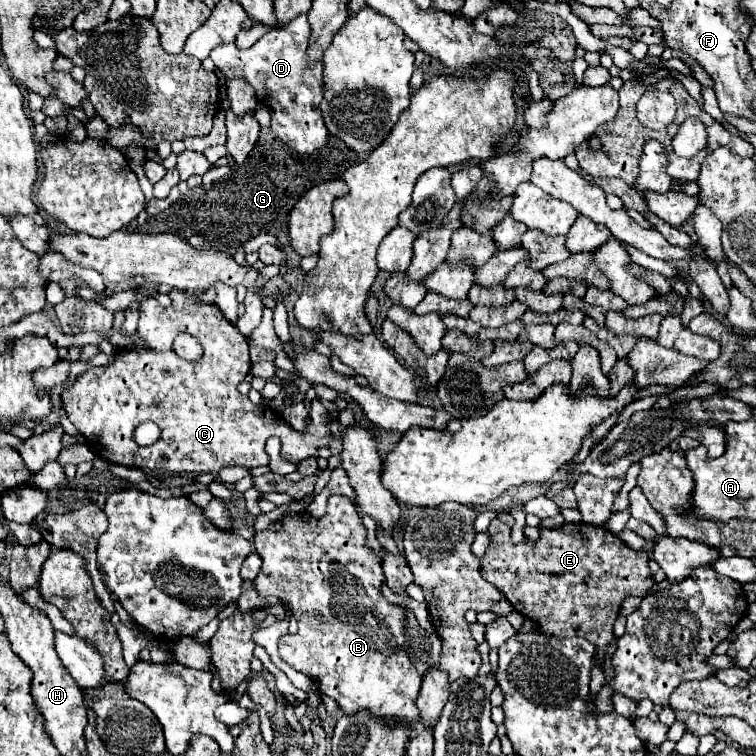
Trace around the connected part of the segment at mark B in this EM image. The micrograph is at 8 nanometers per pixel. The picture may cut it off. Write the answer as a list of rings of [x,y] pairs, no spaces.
[[[330,496],[326,514],[314,518],[312,514],[294,512],[278,518],[266,530],[254,534],[254,548],[262,558],[260,574],[254,578],[254,586],[260,596],[278,596],[298,620],[298,632],[294,636],[280,638],[280,656],[294,670],[320,680],[320,688],[326,696],[334,698],[346,712],[370,710],[376,716],[394,722],[418,722],[416,696],[422,684],[420,674],[404,652],[404,612],[400,606],[386,602],[380,594],[384,580],[380,558],[364,548],[366,528],[346,496]]]

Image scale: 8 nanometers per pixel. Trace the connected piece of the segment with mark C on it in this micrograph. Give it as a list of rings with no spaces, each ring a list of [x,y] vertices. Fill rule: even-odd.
[[[172,290],[170,292],[170,298],[174,298],[174,302],[172,302],[172,306],[170,308],[164,308],[164,306],[160,306],[158,304],[158,300],[154,300],[154,298],[148,298],[148,300],[142,300],[142,304],[140,304],[140,316],[142,316],[142,324],[138,326],[138,330],[136,330],[136,336],[138,338],[142,338],[144,340],[144,344],[146,346],[128,346],[128,348],[122,348],[122,350],[118,350],[116,352],[116,356],[114,356],[114,360],[108,364],[108,366],[92,366],[92,368],[88,368],[84,374],[80,374],[78,378],[76,378],[76,382],[68,388],[68,390],[64,390],[62,392],[62,408],[66,410],[66,414],[68,414],[68,418],[70,418],[70,422],[82,432],[82,436],[86,438],[86,442],[88,442],[88,446],[90,446],[90,450],[96,454],[96,456],[100,456],[100,458],[104,458],[104,460],[108,460],[108,462],[112,462],[112,464],[122,464],[122,466],[134,466],[134,468],[148,468],[148,470],[166,470],[166,472],[178,472],[178,474],[182,474],[182,472],[186,472],[186,474],[218,474],[222,468],[226,468],[226,466],[242,466],[242,468],[256,468],[256,466],[268,466],[268,454],[266,454],[266,450],[264,450],[264,444],[266,444],[266,440],[270,438],[270,436],[278,436],[280,440],[282,440],[282,448],[280,448],[280,456],[284,458],[284,460],[288,460],[288,462],[302,462],[304,458],[310,458],[310,456],[314,456],[316,454],[316,450],[318,448],[322,448],[322,446],[328,446],[328,442],[332,440],[330,438],[330,432],[328,432],[328,410],[318,402],[318,400],[314,400],[312,402],[312,406],[310,406],[310,414],[306,416],[306,428],[300,432],[300,430],[296,430],[296,428],[292,428],[280,414],[276,414],[276,410],[272,410],[270,406],[256,406],[256,404],[252,404],[250,400],[248,400],[248,396],[242,396],[240,392],[238,392],[238,384],[244,380],[244,376],[250,372],[250,366],[252,366],[252,362],[250,362],[250,356],[248,356],[248,338],[246,336],[242,336],[242,332],[236,328],[236,324],[232,324],[232,322],[228,322],[226,318],[224,318],[224,314],[222,314],[222,310],[216,306],[216,304],[208,304],[208,302],[202,302],[196,294],[186,294],[186,292],[182,292],[182,290]],[[182,332],[186,332],[186,334],[190,334],[190,336],[194,336],[202,346],[204,346],[204,354],[202,354],[202,358],[200,360],[196,360],[196,362],[188,362],[188,360],[184,360],[184,358],[180,358],[174,350],[172,350],[172,344],[174,344],[174,338],[178,336],[178,334],[182,334]],[[146,420],[152,420],[152,422],[156,422],[158,426],[160,426],[160,430],[162,430],[162,434],[160,434],[160,440],[158,442],[154,442],[152,446],[138,446],[136,442],[134,442],[134,438],[132,438],[132,434],[134,434],[134,428],[138,426],[138,424],[142,424],[142,422],[146,422]]]

